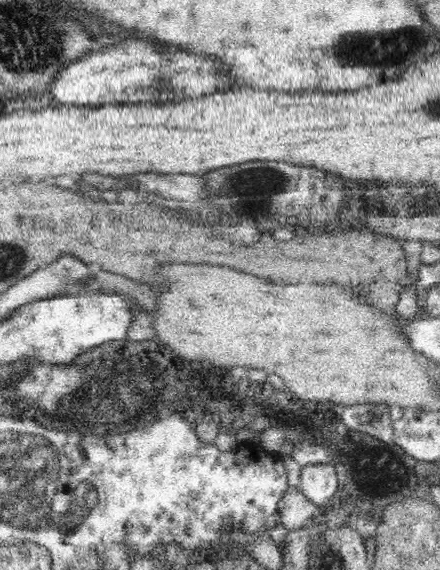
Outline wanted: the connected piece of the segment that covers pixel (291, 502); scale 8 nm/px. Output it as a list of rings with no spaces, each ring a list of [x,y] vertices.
[[[288,487],[281,496],[277,512],[278,523],[291,532],[308,526],[319,515],[320,507],[310,501],[298,487],[296,489]]]

